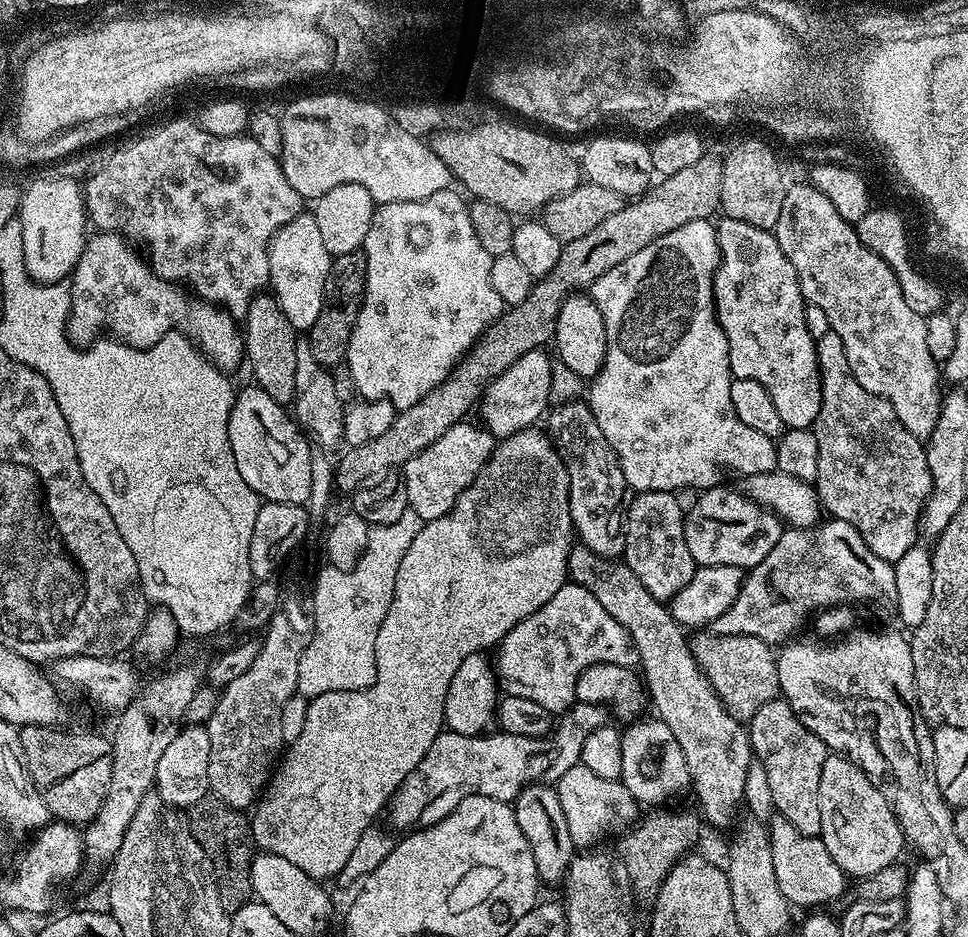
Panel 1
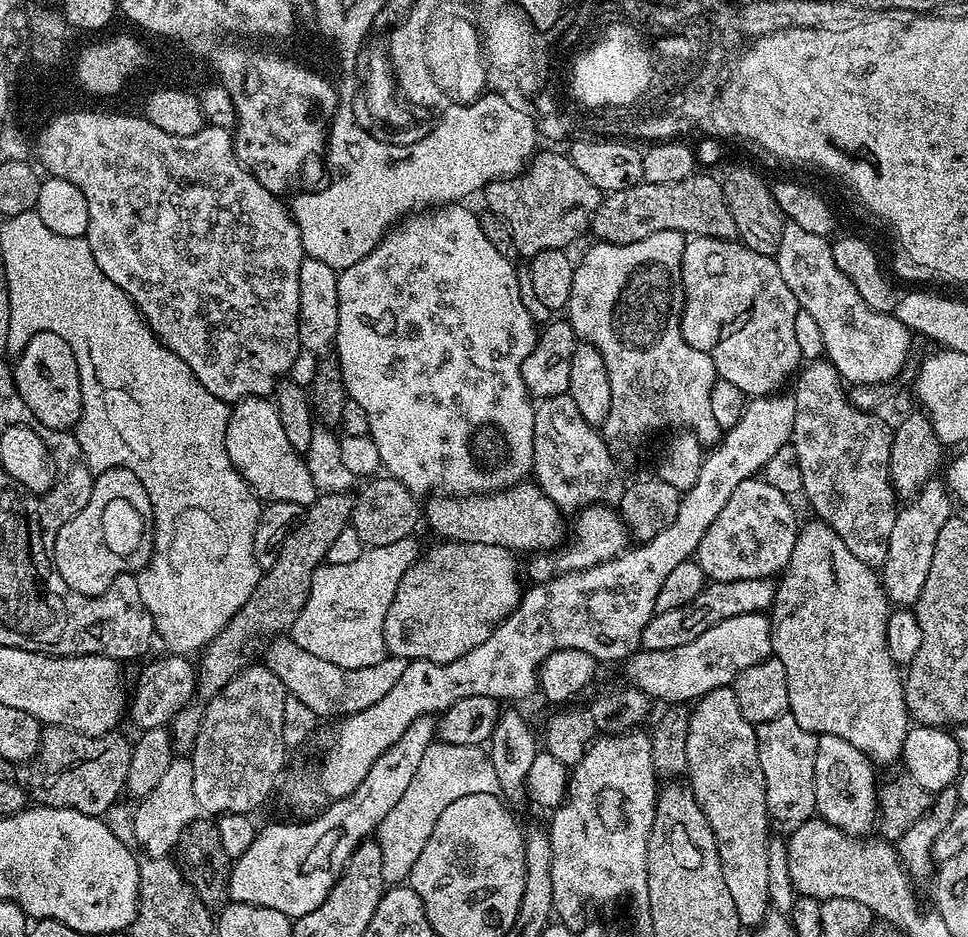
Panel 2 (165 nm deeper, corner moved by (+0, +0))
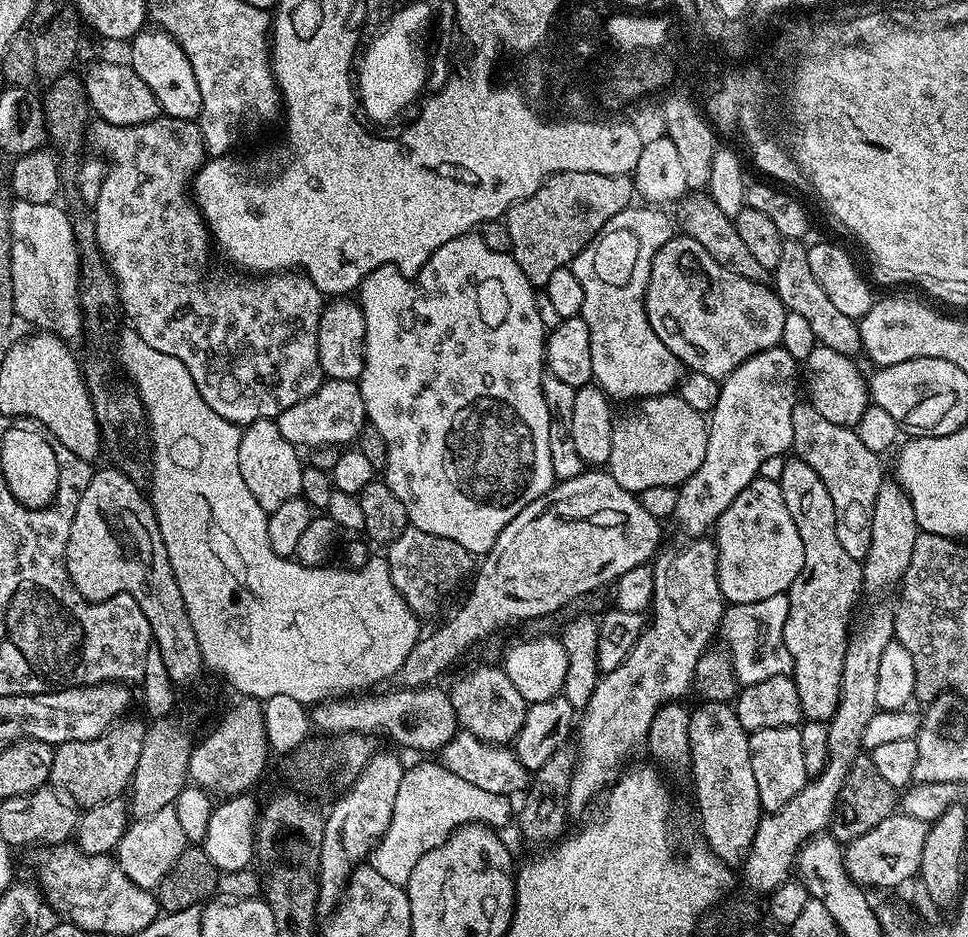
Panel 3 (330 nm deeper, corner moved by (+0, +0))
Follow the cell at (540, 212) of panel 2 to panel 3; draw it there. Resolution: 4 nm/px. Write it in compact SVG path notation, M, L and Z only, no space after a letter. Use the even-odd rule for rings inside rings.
M556 172L548 177L540 188L530 194L530 198L513 204L506 213L508 220L508 240L512 243L510 254L514 262L526 274L533 286L543 286L550 282L550 274L554 270L571 265L576 257L594 237L623 208L629 207L634 200L634 185L631 175L607 176L606 174L590 174L589 172Z

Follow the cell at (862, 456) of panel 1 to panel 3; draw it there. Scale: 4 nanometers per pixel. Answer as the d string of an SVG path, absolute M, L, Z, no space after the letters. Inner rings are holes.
M798 402L794 406L794 438L791 451L806 466L814 469L814 474L822 478L836 511L838 542L846 549L850 558L863 562L866 550L870 550L870 518L874 514L874 498L878 498L880 485L886 479L880 465L881 453L870 450L862 442L855 427L834 425L822 418L809 402Z

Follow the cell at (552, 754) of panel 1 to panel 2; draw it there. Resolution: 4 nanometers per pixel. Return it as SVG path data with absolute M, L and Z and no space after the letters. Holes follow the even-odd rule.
M763 612L738 614L738 618L726 618L718 626L710 626L706 634L686 642L686 646L674 646L674 650L637 650L623 665L633 689L644 693L653 701L665 700L665 705L687 705L710 690L735 685L738 674L750 666L772 656L772 621Z

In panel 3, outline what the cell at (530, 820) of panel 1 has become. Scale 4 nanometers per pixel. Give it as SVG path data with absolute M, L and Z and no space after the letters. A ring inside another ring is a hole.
M484 664L481 668L470 669L465 676L453 682L448 697L456 711L457 725L485 744L511 745L522 730L522 722L526 722L528 701L522 698L522 694L518 694L514 682L506 678L503 667L497 665L495 668L492 664Z

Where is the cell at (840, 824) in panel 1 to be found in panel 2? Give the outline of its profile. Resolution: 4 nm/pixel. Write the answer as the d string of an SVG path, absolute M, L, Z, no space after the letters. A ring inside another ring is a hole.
M822 736L818 739L818 754L814 758L814 794L819 819L830 822L846 835L864 838L874 828L874 813L878 795L877 769L858 746L850 746L846 738Z

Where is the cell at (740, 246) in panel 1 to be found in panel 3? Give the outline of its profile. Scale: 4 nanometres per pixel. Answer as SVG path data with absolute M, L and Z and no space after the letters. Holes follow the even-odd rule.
M685 234L673 235L672 240L658 250L650 270L644 305L650 326L654 334L662 338L666 350L677 356L688 372L710 374L710 378L719 381L754 354L777 347L782 338L782 322L786 322L784 303L768 284L755 284L724 269L701 243Z

